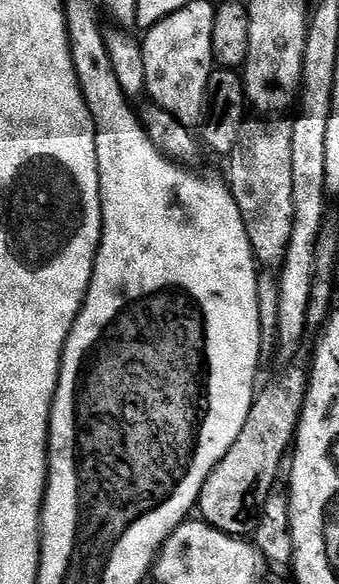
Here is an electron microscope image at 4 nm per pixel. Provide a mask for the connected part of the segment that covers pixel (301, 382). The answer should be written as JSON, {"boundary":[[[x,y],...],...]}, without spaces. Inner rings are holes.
{"boundary":[[[298,362],[286,363],[281,369],[277,377],[266,386],[265,389],[256,393],[253,408],[247,414],[247,422],[243,422],[243,430],[239,434],[239,438],[235,442],[235,446],[231,446],[231,450],[227,450],[227,454],[223,454],[223,458],[215,466],[215,470],[211,470],[211,474],[205,479],[205,485],[202,492],[205,494],[205,511],[200,513],[200,519],[209,516],[207,523],[217,528],[227,535],[248,537],[250,533],[258,527],[257,515],[261,512],[261,507],[265,504],[265,499],[269,496],[269,491],[273,488],[273,483],[277,480],[277,471],[286,463],[287,457],[290,455],[291,449],[295,443],[297,435],[297,423],[301,420],[301,411],[305,409],[305,395],[309,389],[310,373]],[[217,496],[229,496],[229,500],[225,500],[225,504],[213,504],[213,500],[217,500]]]}

